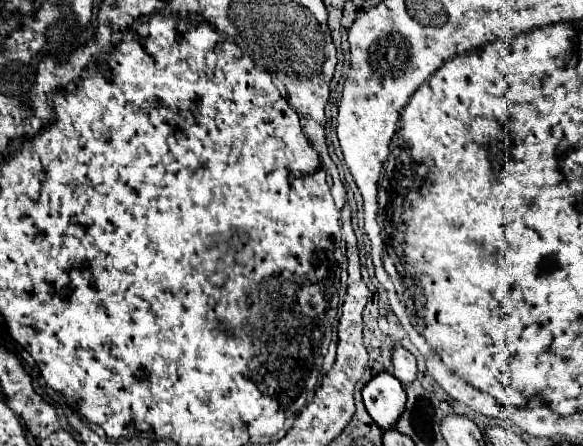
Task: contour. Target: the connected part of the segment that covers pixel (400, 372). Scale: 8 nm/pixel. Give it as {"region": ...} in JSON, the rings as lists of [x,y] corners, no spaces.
{"region":[[[401,345],[393,347],[391,353],[391,361],[393,361],[393,375],[405,385],[411,383],[417,375],[417,365],[415,365],[415,357]]]}

